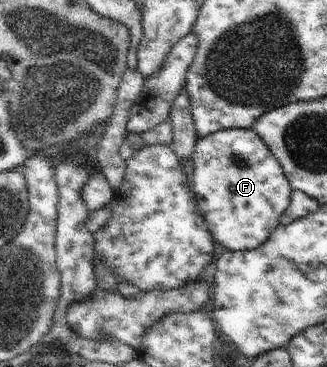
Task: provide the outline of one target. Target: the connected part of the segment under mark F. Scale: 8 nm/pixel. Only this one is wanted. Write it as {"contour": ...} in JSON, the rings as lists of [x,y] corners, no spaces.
{"contour":[[[248,128],[226,129],[200,137],[188,165],[188,173],[197,213],[204,219],[219,249],[234,252],[252,251],[267,243],[274,229],[281,225],[279,218],[290,204],[293,190],[284,176],[280,163],[264,141]]]}

